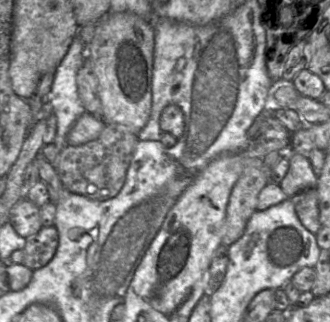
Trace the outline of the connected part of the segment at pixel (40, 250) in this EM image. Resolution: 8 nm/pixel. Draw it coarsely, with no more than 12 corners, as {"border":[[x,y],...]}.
{"border":[[55,226],[25,239],[22,264],[46,266],[56,253]]}

